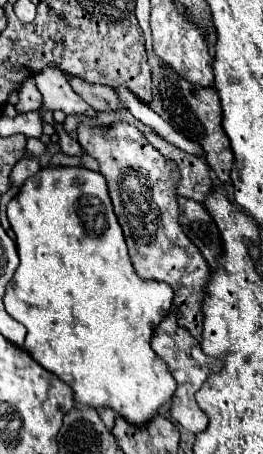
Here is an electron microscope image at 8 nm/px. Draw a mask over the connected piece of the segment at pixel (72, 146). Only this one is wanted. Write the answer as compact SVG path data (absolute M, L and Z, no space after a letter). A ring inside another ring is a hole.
M54 123L54 129L56 129L58 137L60 137L60 149L62 149L66 155L80 155L80 153L82 153L80 143L78 143L76 139L72 139L72 137L64 131L64 127L62 127L60 123Z

